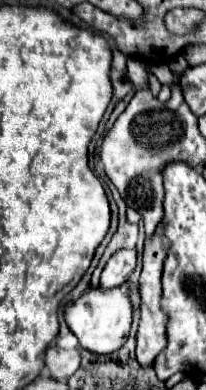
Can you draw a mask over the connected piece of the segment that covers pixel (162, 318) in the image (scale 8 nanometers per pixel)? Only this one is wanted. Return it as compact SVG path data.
M156 229L154 237L150 241L146 241L144 245L144 269L140 275L140 293L142 293L142 305L140 305L140 327L138 327L138 345L136 345L136 359L140 363L140 367L152 367L156 357L164 351L166 347L166 325L168 325L168 313L162 309L162 285L160 285L160 277L162 277L162 263L166 257L166 249L168 249L168 241L164 241L164 237L160 235L160 231Z

